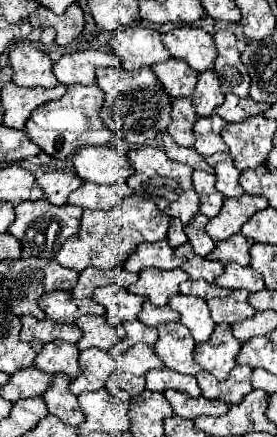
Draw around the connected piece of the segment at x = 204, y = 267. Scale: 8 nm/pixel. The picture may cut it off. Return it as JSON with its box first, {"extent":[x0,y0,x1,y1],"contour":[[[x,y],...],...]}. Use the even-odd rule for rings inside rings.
{"extent":[175,243,223,283],"contour":[[[189,243],[181,245],[175,249],[177,251],[177,257],[183,257],[185,263],[181,265],[181,269],[185,273],[189,273],[191,279],[205,279],[209,283],[213,283],[221,273],[223,273],[223,265],[219,261],[209,261],[205,257],[199,257]]]}

